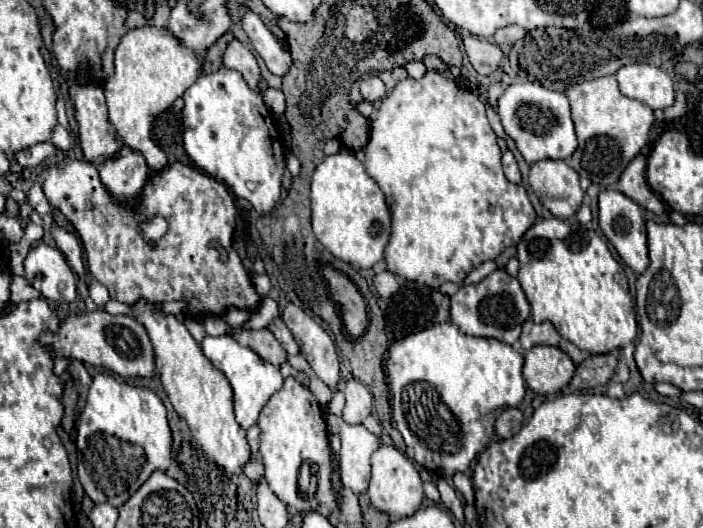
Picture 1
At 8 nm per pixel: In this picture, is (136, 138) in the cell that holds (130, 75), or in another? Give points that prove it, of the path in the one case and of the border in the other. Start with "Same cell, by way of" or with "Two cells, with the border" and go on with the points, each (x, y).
Same cell, by way of (132, 130)

